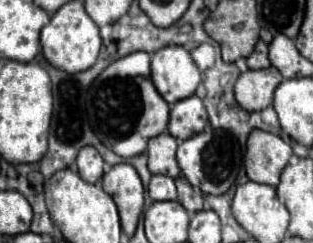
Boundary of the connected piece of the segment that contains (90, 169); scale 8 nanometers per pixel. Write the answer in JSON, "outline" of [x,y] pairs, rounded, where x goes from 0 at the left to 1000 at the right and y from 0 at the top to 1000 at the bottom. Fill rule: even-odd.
{"outline":[[[265,605],[246,638],[246,695],[278,753],[310,753],[335,712],[335,671],[304,605]]]}

